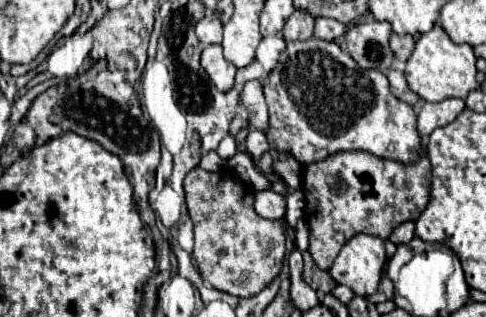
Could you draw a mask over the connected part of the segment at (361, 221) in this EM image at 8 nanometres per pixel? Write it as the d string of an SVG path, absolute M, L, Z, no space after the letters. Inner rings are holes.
M425 147L421 159L413 165L381 159L365 151L339 151L307 165L303 179L303 219L309 225L309 253L313 261L321 269L331 269L341 247L357 233L389 239L397 225L419 219L427 207L429 193L431 163Z

